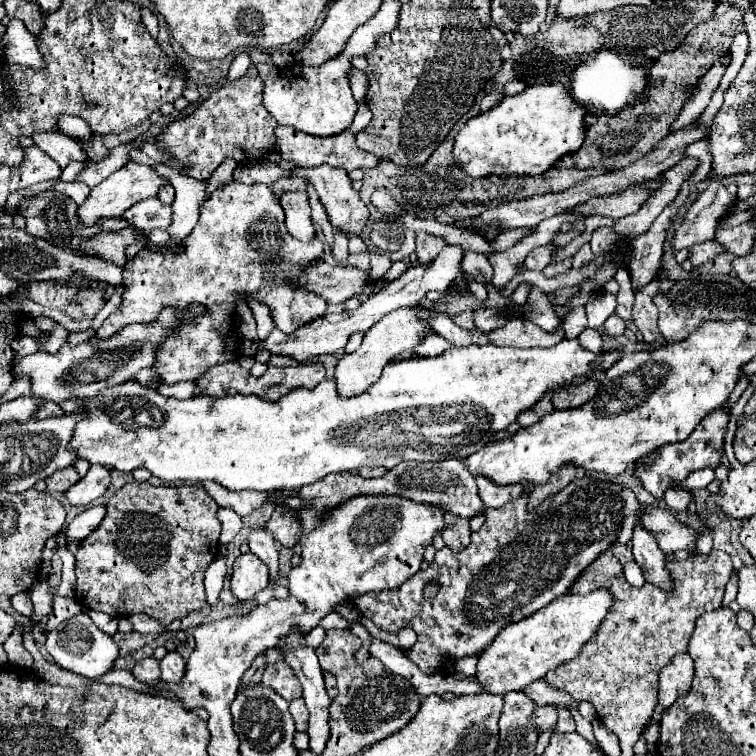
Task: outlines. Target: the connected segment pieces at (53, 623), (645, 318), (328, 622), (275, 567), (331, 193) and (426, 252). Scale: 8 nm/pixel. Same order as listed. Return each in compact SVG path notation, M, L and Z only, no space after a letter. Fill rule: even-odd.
M54 596L54 604L52 604L52 612L48 616L48 624L44 628L44 632L48 634L50 630L54 630L60 622L72 618L74 614L78 614L82 610L82 606L76 600L70 598L62 598L62 596Z
M660 272L658 278L654 278L654 282L646 284L644 288L640 288L636 292L636 300L634 300L634 310L632 310L632 320L638 326L638 330L642 332L642 338L650 344L654 344L654 340L660 338L660 330L656 326L658 320L658 308L654 306L652 298L658 294L662 280L666 280L666 272Z
M336 612L324 616L324 620L320 620L319 625L322 628L326 628L326 630L330 630L330 628L348 628L348 622L340 614L336 614Z
M254 528L248 536L248 546L252 554L256 554L270 568L270 584L276 584L276 578L280 572L276 540L264 528Z
M322 164L322 166L318 166L318 168L296 168L294 176L308 178L308 180L314 184L314 188L316 188L316 192L318 192L318 196L320 196L320 202L322 202L322 206L326 208L328 220L330 220L330 224L332 224L336 230L346 232L346 234L356 234L356 236L362 234L364 226L368 226L370 212L368 212L366 204L360 200L358 192L352 190L352 186L350 186L352 182L350 182L346 170L342 170L342 168L330 168L328 164Z
M418 232L416 234L416 258L418 258L418 264L430 264L432 260L436 260L436 256L442 252L444 246L446 246L446 242L442 238L430 236L426 232Z

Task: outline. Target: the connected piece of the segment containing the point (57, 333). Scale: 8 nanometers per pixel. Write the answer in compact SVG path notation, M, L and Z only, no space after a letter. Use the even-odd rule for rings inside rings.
M56 324L56 328L50 332L50 340L46 344L48 352L56 352L64 342L66 342L66 336L68 336L68 330L62 328L60 324Z

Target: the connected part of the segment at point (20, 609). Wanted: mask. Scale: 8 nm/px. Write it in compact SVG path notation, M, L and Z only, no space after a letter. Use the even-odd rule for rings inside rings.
M26 592L14 594L14 596L10 598L10 602L12 602L12 608L14 608L18 614L22 614L22 616L32 616L34 608L32 608L32 600L30 600L30 596L28 596Z

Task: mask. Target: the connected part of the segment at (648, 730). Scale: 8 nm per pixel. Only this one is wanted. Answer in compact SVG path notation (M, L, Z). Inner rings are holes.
M650 720L644 728L644 738L648 744L656 744L660 740L660 724L656 720Z

